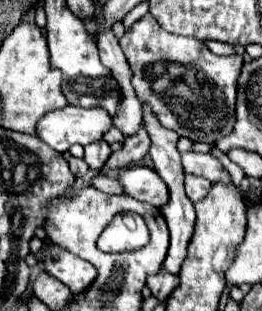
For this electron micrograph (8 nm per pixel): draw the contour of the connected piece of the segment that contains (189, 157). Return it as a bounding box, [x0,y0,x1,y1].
[182,151,230,183]

